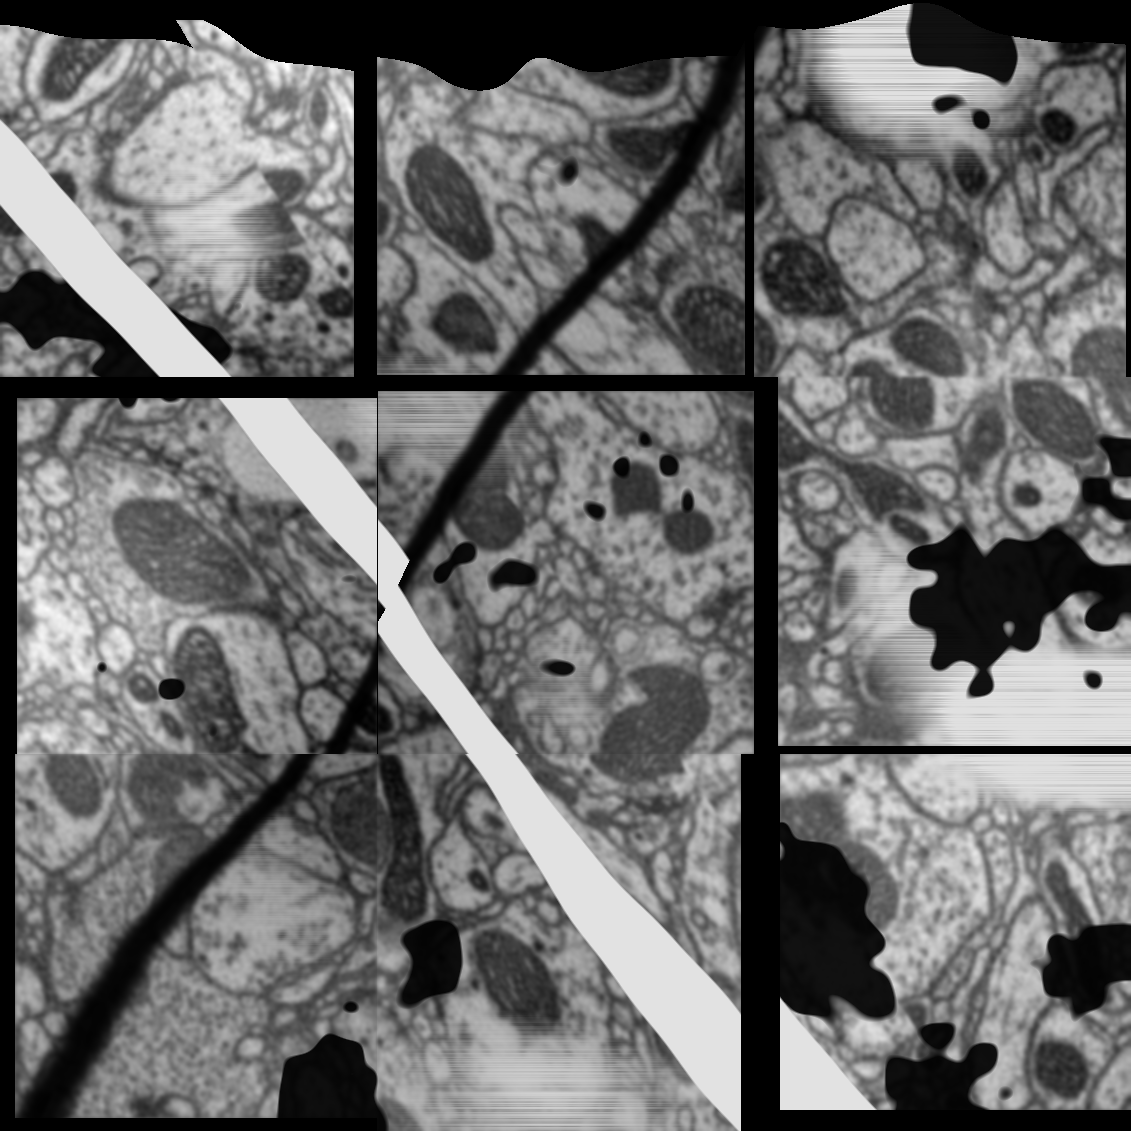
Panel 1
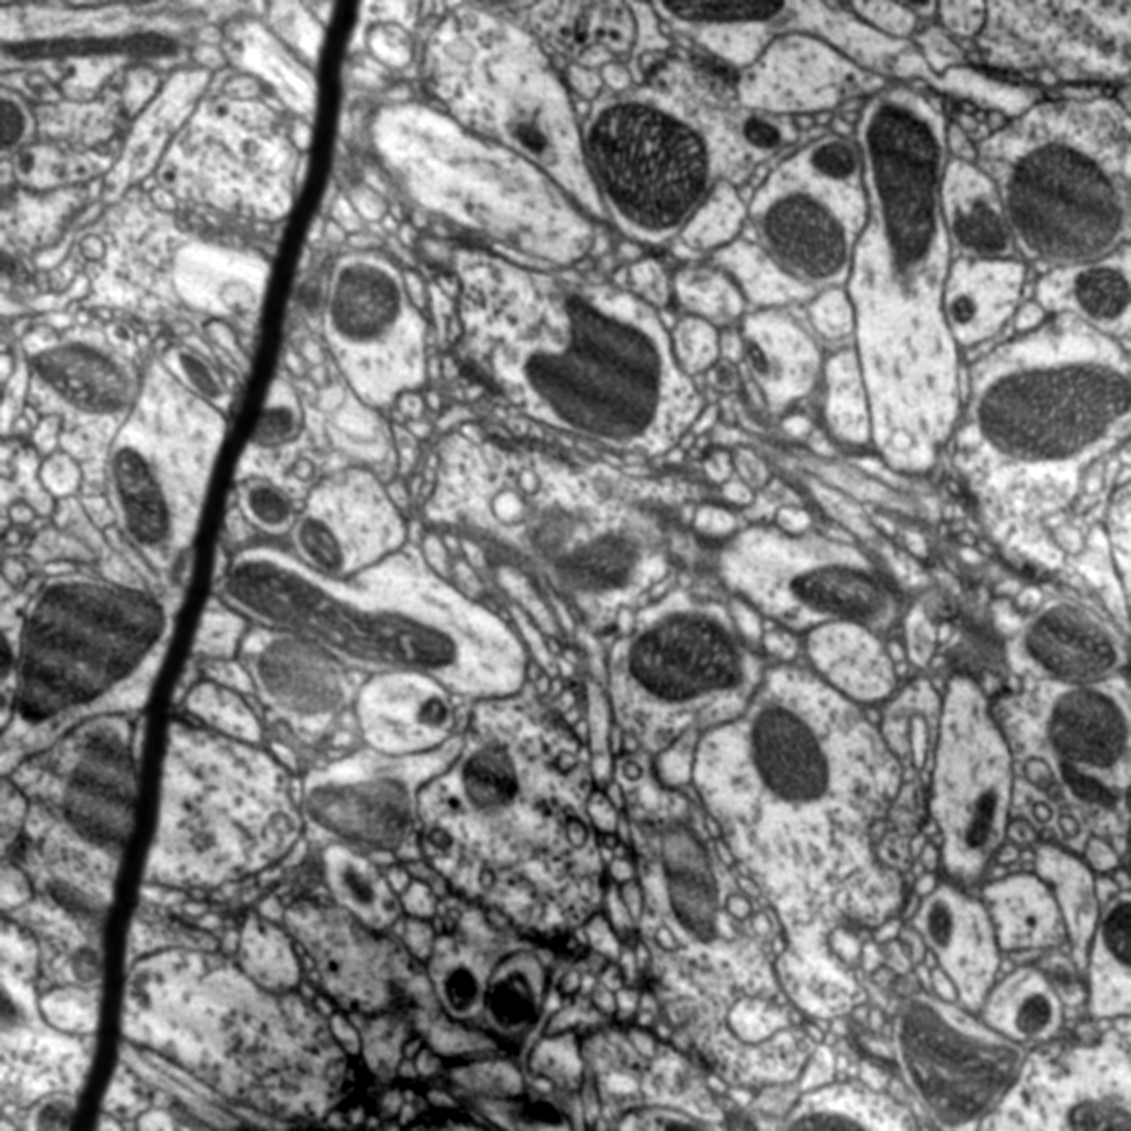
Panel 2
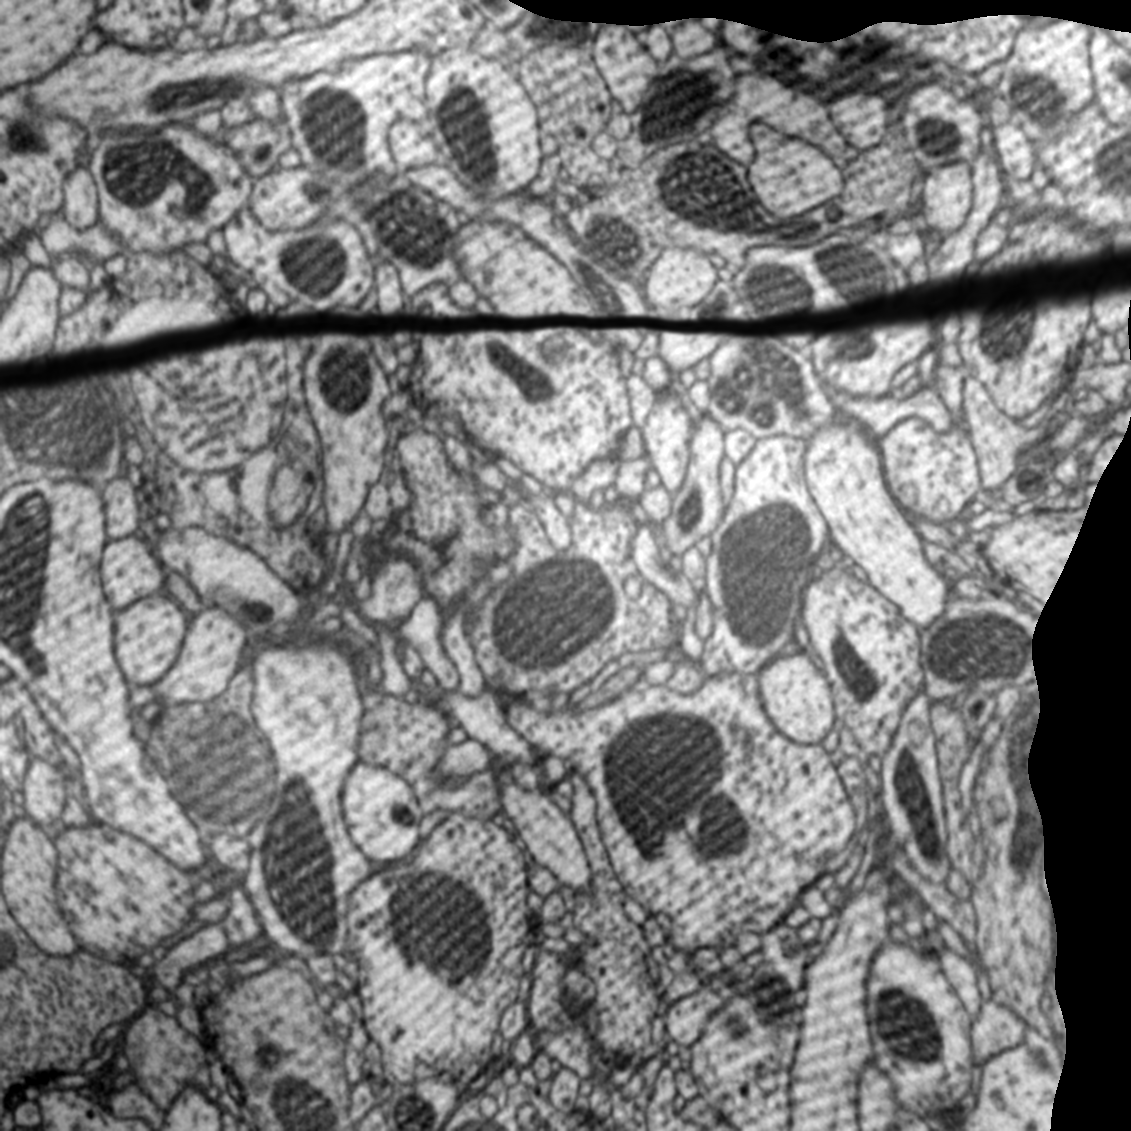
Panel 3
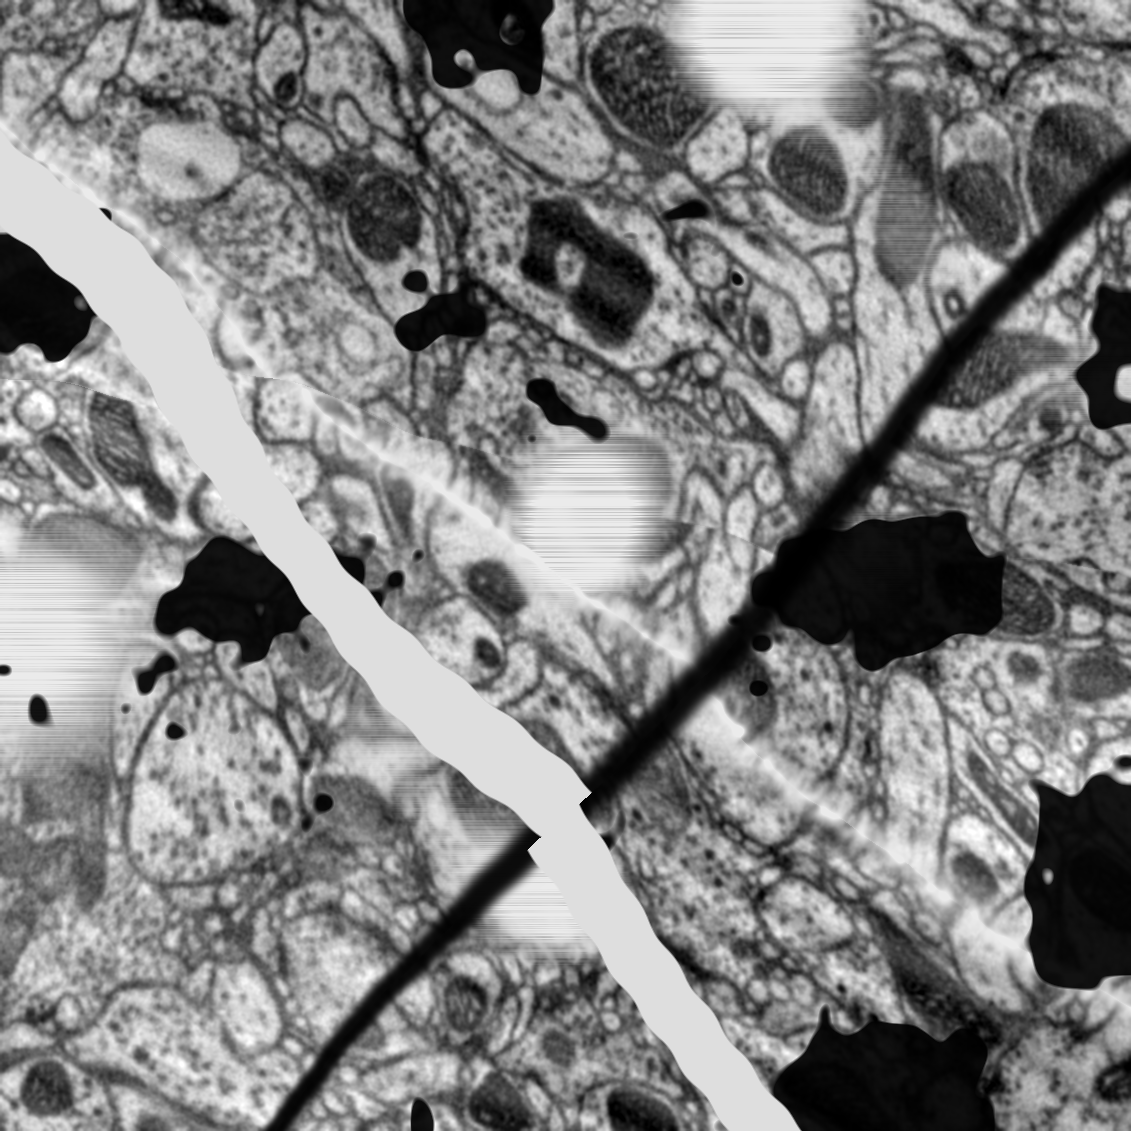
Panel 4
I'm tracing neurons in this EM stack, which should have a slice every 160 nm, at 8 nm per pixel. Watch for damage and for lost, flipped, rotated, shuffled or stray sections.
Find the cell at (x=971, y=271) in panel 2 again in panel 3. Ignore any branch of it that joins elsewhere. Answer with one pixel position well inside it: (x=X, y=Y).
(x=863, y=353)

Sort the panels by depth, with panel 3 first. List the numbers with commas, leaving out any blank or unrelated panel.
3, 1, 4, 2

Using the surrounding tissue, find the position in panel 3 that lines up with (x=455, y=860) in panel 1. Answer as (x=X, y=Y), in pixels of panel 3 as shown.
(x=364, y=789)

